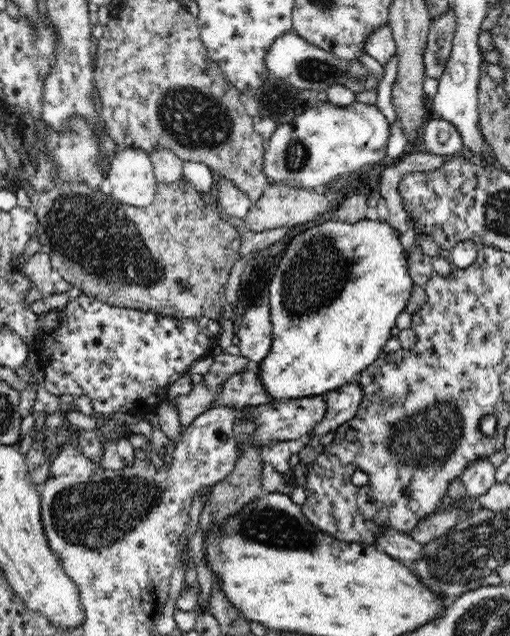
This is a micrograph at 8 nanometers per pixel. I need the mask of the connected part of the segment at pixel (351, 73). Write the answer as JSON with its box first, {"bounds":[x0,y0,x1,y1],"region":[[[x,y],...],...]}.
{"bounds":[265,31,380,93],"region":[[[293,31],[283,33],[273,41],[271,49],[265,53],[265,66],[269,69],[270,74],[279,79],[285,79],[285,81],[299,87],[299,89],[327,91],[327,89],[331,89],[331,85],[338,83],[348,87],[355,93],[359,93],[359,91],[377,90],[380,82],[359,60],[345,61],[299,37]]]}

